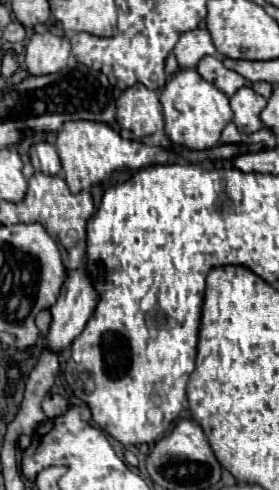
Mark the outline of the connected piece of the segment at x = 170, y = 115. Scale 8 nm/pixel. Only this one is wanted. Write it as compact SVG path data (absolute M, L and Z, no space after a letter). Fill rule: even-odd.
M195 69L177 71L161 91L161 105L165 115L165 133L173 145L203 151L219 143L223 127L233 119L229 99L213 83L205 81Z

